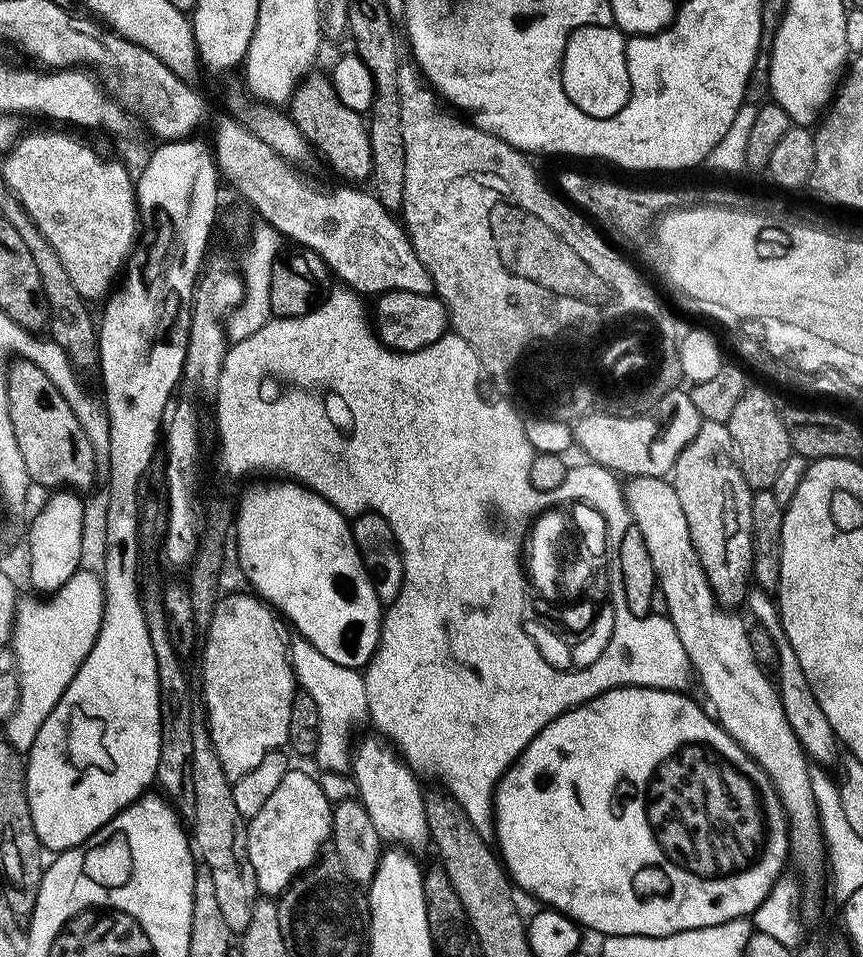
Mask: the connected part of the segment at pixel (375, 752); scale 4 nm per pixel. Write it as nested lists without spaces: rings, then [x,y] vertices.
[[[375,739],[366,741],[361,748],[359,745],[354,752],[350,772],[352,776],[356,775],[356,788],[360,791],[358,800],[369,812],[384,842],[420,854],[424,847],[433,843],[427,824],[425,793],[416,781],[419,780],[417,773],[404,763],[395,747],[389,746],[383,739]]]

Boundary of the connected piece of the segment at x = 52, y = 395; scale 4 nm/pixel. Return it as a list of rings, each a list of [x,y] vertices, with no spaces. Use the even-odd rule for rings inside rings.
[[[17,359],[7,371],[10,422],[13,424],[14,435],[21,448],[22,458],[25,459],[31,483],[36,486],[41,484],[44,488],[50,488],[49,490],[75,490],[80,494],[84,494],[87,488],[95,489],[96,448],[92,445],[95,444],[93,437],[84,433],[79,418],[59,392],[58,386],[30,361]]]

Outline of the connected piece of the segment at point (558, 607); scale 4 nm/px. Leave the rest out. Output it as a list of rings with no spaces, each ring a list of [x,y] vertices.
[[[586,574],[565,575],[559,588],[556,593],[546,593],[544,600],[529,599],[528,632],[556,668],[586,666],[594,670],[594,658],[606,654],[610,636],[614,636],[614,616],[618,616],[614,592],[604,592],[604,588],[598,588],[596,576]]]

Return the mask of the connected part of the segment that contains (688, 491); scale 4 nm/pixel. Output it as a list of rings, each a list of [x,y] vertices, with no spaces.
[[[713,420],[701,423],[698,438],[679,456],[672,483],[682,508],[687,511],[692,541],[712,591],[725,609],[741,607],[747,601],[748,582],[751,583],[755,569],[754,536],[749,529],[738,533],[730,531],[730,526],[733,501],[749,501],[752,494],[744,480],[739,454],[727,425]]]

